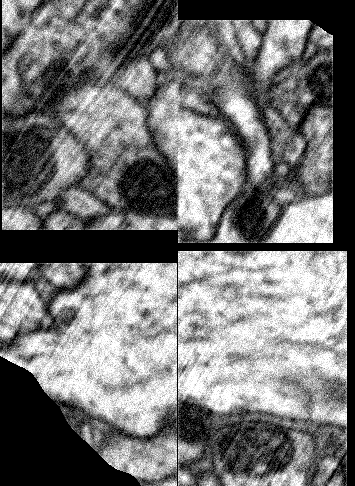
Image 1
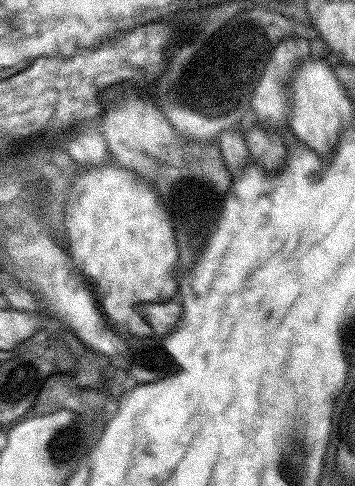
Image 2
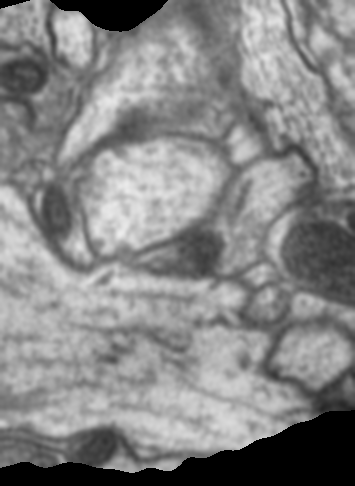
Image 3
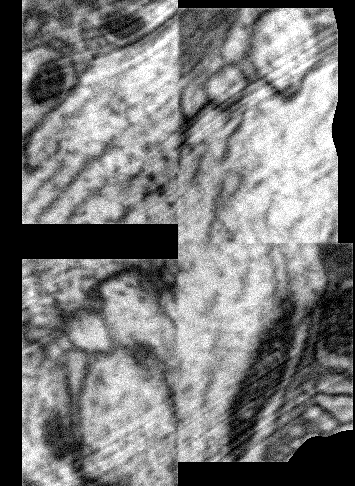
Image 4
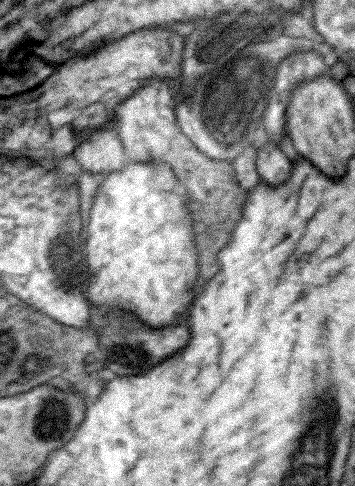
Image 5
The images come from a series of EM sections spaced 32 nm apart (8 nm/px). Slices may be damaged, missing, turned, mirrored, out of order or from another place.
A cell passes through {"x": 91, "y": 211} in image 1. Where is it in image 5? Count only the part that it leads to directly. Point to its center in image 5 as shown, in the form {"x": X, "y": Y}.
{"x": 246, "y": 168}

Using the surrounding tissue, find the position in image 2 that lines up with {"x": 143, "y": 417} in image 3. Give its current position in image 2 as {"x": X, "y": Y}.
{"x": 337, "y": 292}

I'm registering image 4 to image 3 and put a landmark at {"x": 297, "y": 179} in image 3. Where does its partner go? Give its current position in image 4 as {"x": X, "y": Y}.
{"x": 133, "y": 291}

